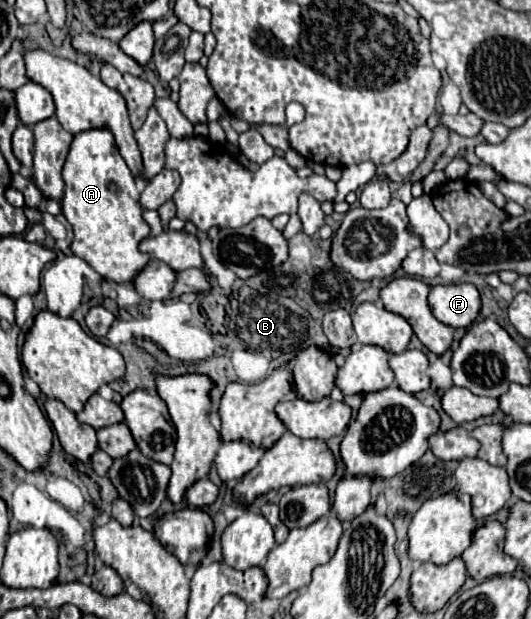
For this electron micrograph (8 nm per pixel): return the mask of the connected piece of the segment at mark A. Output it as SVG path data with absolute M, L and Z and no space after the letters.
M91 128L73 134L63 166L63 180L65 194L61 198L61 212L73 226L71 252L83 258L105 280L131 282L149 262L149 256L139 252L139 242L149 236L149 224L143 220L135 178L117 152L109 128Z

